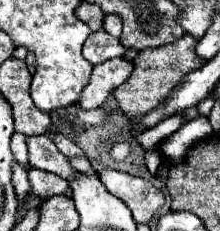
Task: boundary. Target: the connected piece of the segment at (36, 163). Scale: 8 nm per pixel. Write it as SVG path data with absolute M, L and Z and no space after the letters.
M32 135L26 137L28 141L28 161L30 167L60 175L62 179L72 179L72 175L78 175L78 171L68 163L68 159L56 149L54 141L48 135Z

